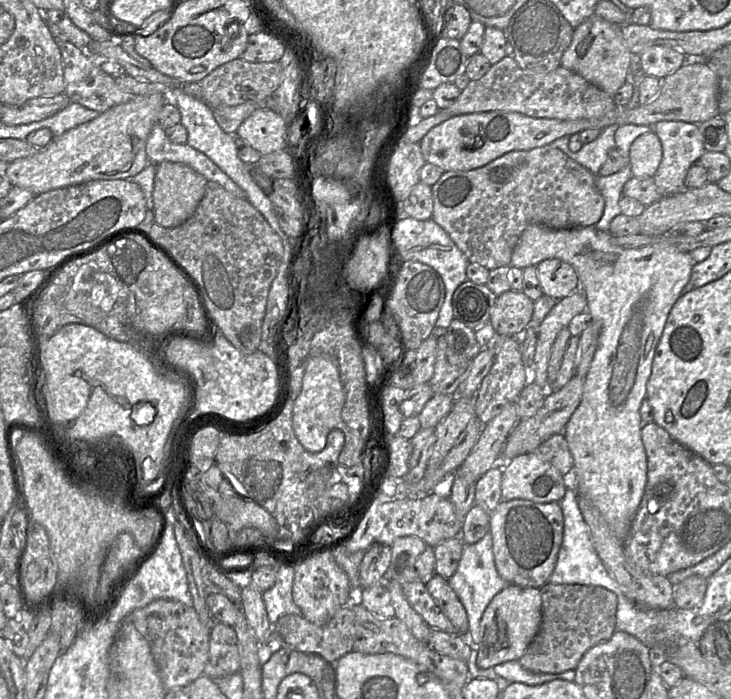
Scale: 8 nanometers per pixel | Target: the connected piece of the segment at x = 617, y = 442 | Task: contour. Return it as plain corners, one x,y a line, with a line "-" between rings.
530,224
513,249
510,266
523,269
537,266
541,261
551,258
571,264
578,275
579,288
587,298
585,318
600,323
598,346
585,377
581,402
562,434
573,456
572,482
577,493
594,504
613,534
623,542
630,533
647,483
647,455
641,437
643,422
640,407
646,398
653,359
668,315
682,296
695,262
690,252
682,252
674,246
623,248
614,244
610,235
610,232
597,230
594,226
550,229
539,224

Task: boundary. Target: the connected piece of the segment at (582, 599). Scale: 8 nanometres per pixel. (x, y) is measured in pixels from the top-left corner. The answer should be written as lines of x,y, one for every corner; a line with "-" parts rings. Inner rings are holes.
547,583
541,587
541,597
542,622
540,630
526,653
518,660
521,666
531,673
559,674
575,670
586,651
599,643
608,641
615,632
618,597
604,587

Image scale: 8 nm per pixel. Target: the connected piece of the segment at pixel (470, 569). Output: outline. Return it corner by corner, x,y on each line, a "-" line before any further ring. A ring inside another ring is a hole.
490,531
477,543
464,543
457,570
454,575
448,579
448,583
458,596
467,613
469,629
467,633
462,636
466,639
466,643
468,639
476,643
476,648
472,650
478,650
481,641
480,623
483,614
492,599
509,585
497,572
493,555
492,534

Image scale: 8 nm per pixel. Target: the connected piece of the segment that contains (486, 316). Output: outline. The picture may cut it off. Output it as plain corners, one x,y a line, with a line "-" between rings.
467,280
457,287
452,296
454,319
476,331
490,321
496,299
496,294
486,284

